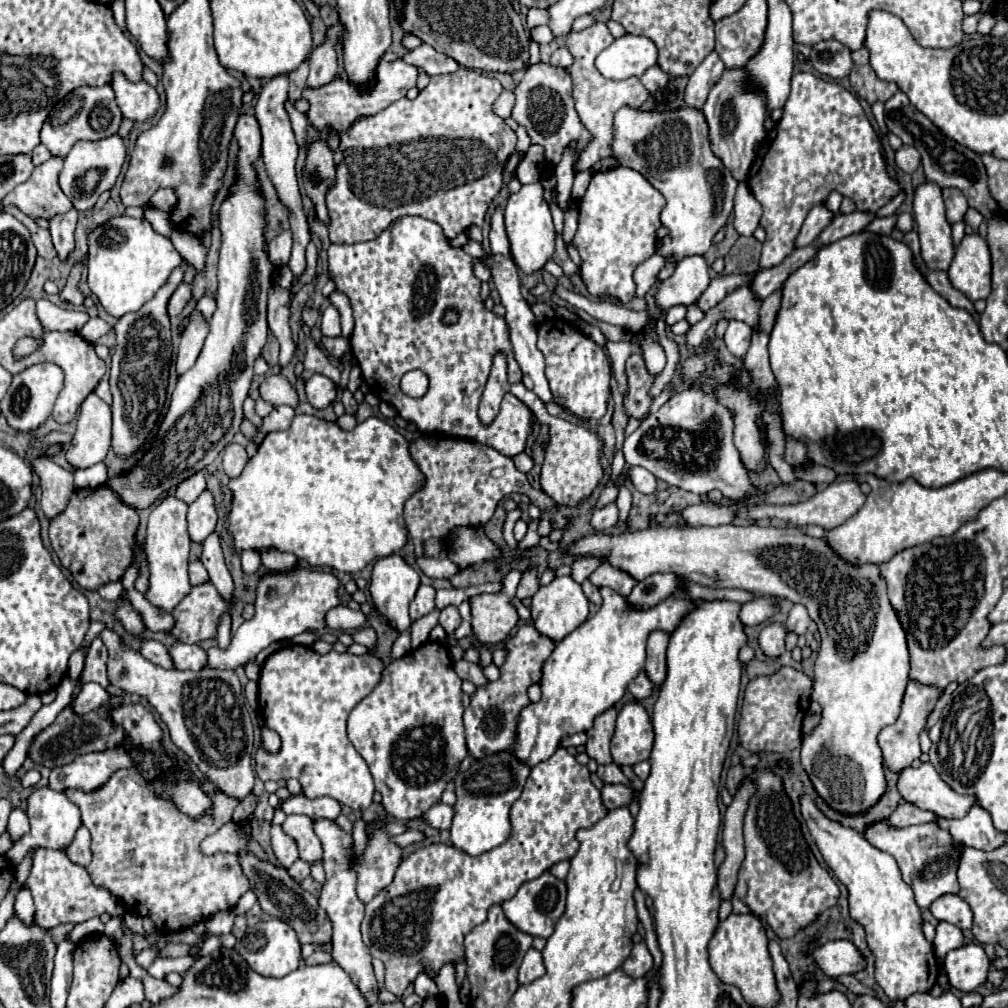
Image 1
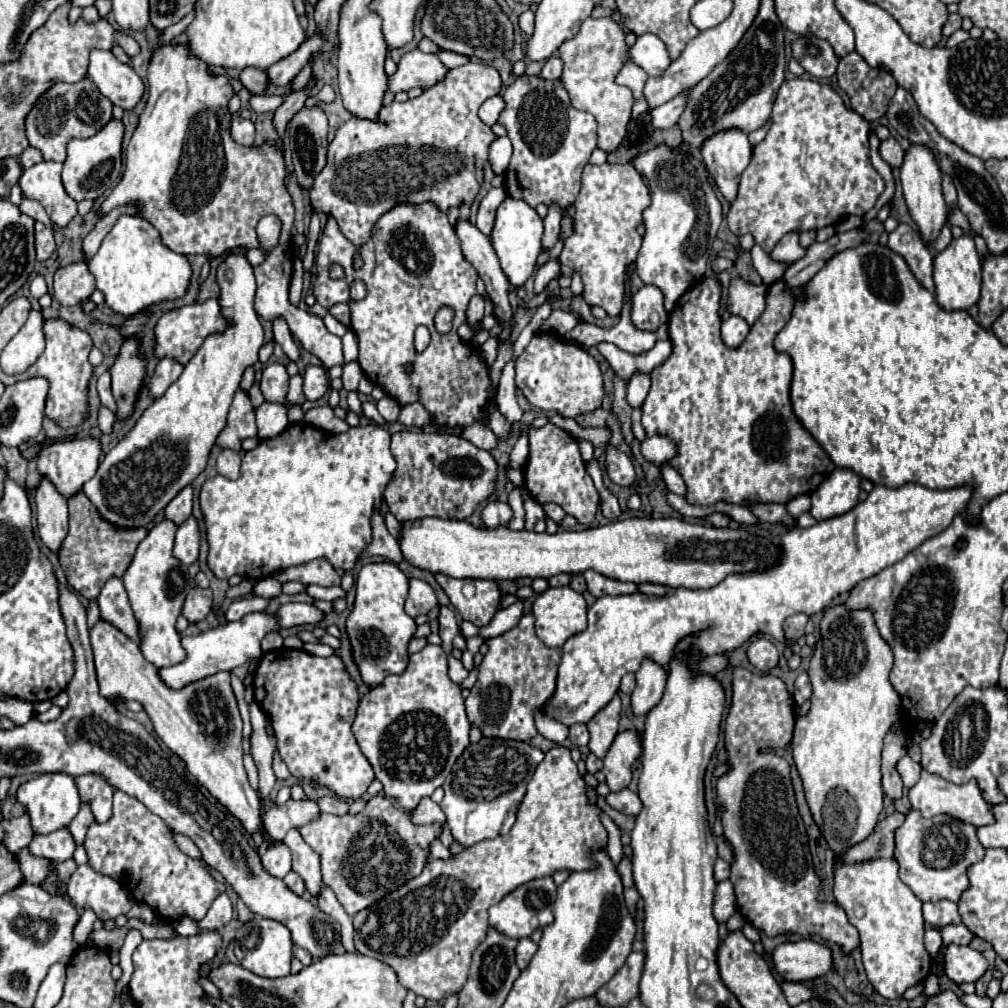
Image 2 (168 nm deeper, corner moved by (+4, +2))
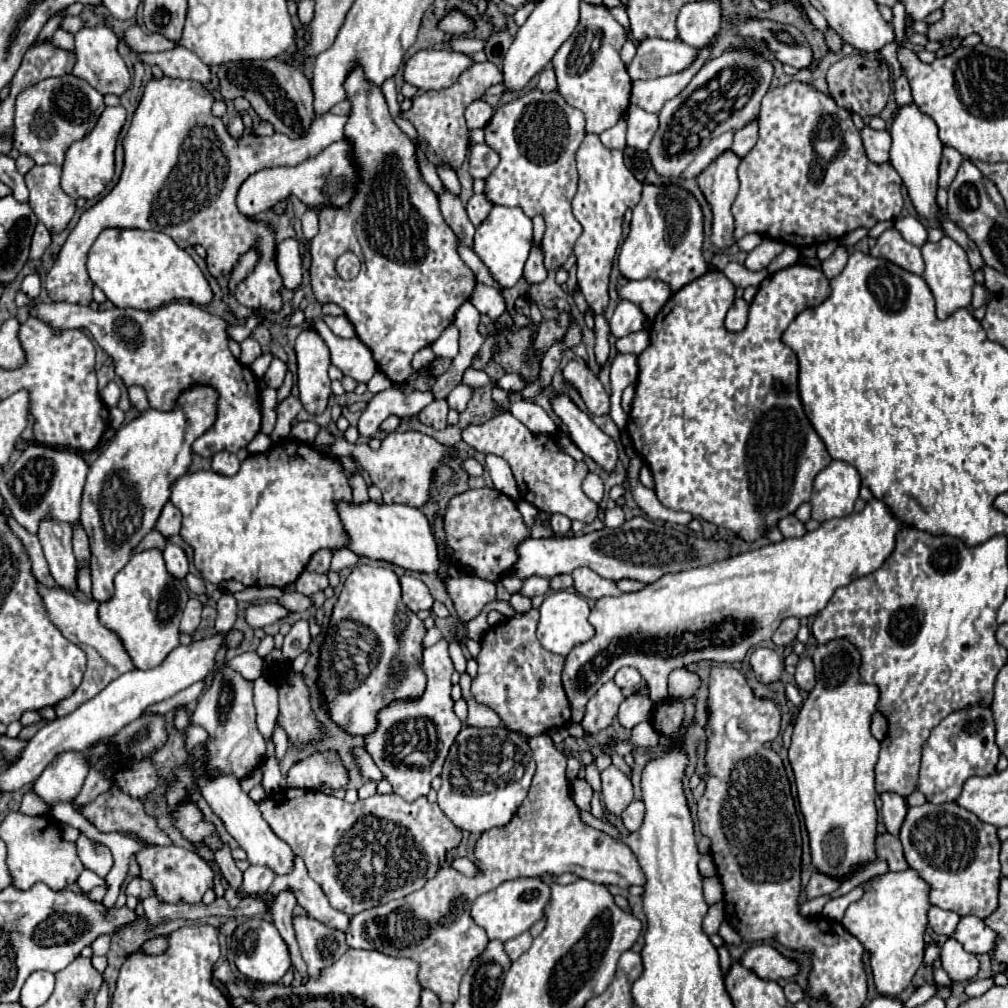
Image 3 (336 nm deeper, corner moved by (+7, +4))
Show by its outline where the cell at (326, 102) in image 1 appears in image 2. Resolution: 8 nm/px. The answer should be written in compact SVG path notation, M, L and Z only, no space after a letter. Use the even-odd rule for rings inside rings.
M418 48L406 52L400 58L398 70L388 78L390 92L408 92L410 88L430 88L436 82L444 80L448 68L438 60L436 54L424 54Z

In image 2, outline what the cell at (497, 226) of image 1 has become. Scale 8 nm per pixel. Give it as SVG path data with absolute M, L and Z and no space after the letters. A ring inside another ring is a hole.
M492 188L480 202L478 208L478 216L476 216L476 226L482 234L490 234L494 220L496 220L496 208L502 204L502 200L506 198L506 190L504 188Z

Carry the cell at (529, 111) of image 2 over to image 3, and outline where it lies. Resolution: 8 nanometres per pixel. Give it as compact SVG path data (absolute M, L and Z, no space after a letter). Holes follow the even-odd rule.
M533 88L519 98L499 106L491 118L491 122L485 126L485 144L495 148L501 156L499 166L491 172L491 176L485 180L485 196L493 204L501 206L519 206L523 212L533 218L535 214L541 214L545 218L545 236L541 240L545 250L545 268L547 270L559 270L565 260L571 256L573 246L581 234L581 224L571 214L571 200L577 192L577 170L575 170L575 154L585 138L585 116L581 110L569 106L565 98L559 92L541 92L539 88Z

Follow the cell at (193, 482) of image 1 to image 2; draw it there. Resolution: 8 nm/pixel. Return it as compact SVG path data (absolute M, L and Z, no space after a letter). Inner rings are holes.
M186 486L178 492L178 496L164 508L164 516L172 520L176 526L180 526L192 512L192 486Z

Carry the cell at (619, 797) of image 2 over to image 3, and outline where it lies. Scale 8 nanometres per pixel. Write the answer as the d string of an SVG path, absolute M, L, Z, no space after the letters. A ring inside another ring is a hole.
M633 800L621 814L621 822L623 826L629 830L629 832L635 832L639 826L641 826L641 820L643 820L643 814L645 814L645 806L641 800Z

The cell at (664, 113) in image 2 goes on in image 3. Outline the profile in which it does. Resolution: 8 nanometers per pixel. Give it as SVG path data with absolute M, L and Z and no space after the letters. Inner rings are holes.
M629 106L629 120L627 120L627 146L637 150L647 150L655 132L659 128L659 116L649 114L637 106Z

